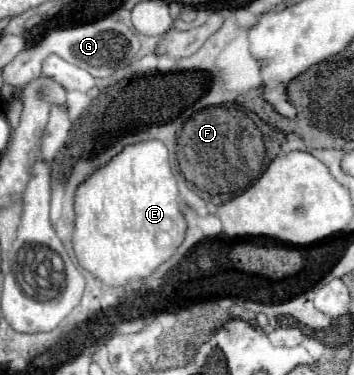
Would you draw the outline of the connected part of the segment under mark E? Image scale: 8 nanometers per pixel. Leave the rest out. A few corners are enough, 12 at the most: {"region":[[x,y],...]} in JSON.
{"region":[[157,141],[75,191],[73,249],[107,285],[143,279],[185,237]]}

